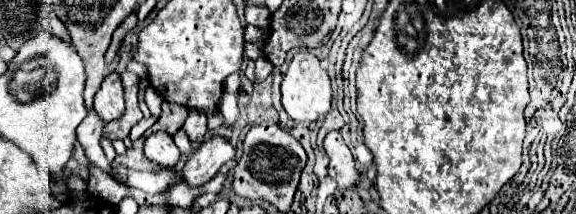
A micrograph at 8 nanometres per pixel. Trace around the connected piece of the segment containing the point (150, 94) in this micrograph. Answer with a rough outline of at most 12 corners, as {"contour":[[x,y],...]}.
{"contour":[[151,87],[145,91],[145,103],[153,117],[159,117],[163,97]]}

